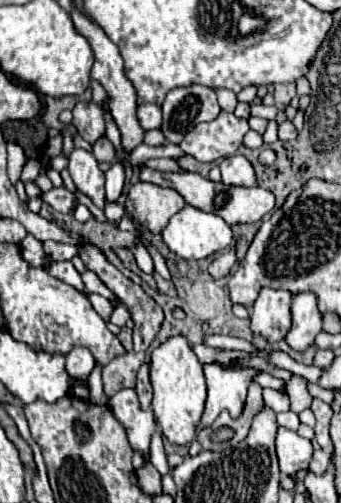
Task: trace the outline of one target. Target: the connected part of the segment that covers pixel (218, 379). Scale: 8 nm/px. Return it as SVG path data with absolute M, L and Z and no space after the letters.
M207 364L203 370L207 380L207 404L197 430L209 428L225 410L231 418L237 418L245 404L247 386L255 374L255 370L223 370L217 364Z

